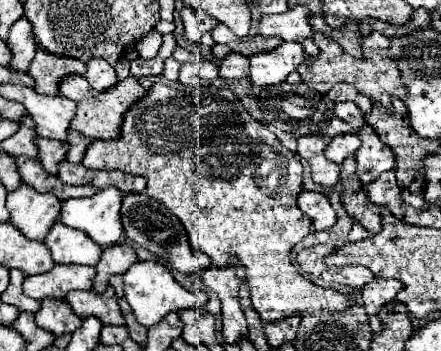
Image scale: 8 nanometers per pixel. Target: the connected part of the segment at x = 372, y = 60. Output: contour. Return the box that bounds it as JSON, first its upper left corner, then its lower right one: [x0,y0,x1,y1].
[298,33,406,111]

